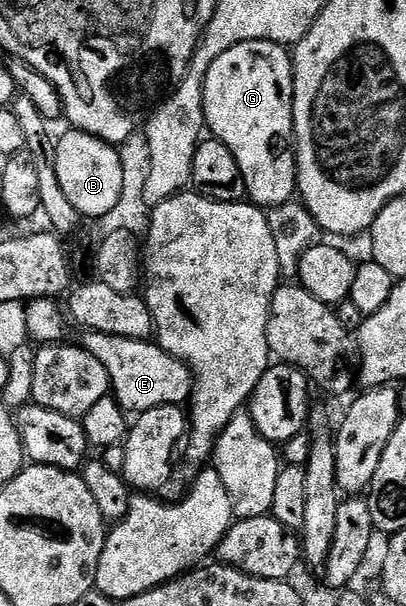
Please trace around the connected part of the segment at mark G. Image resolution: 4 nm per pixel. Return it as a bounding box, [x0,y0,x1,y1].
[202,40,298,208]

